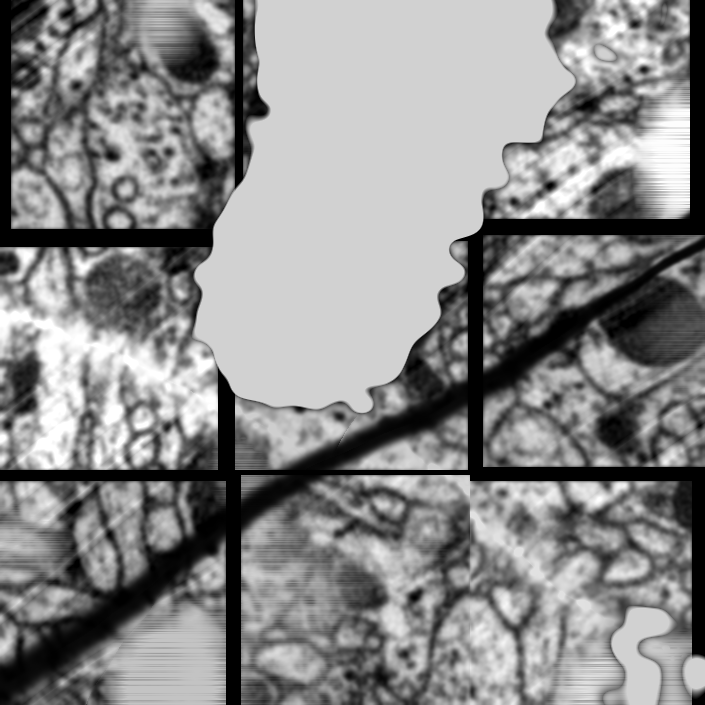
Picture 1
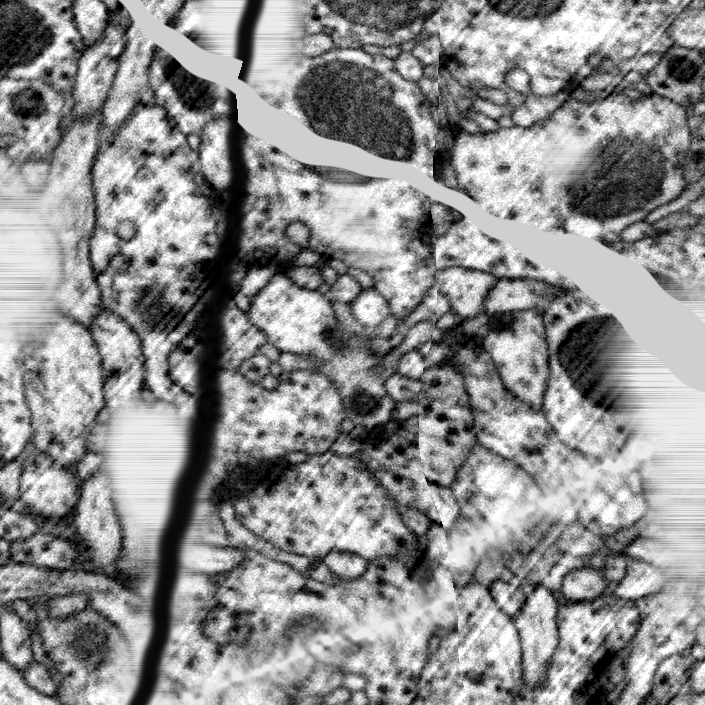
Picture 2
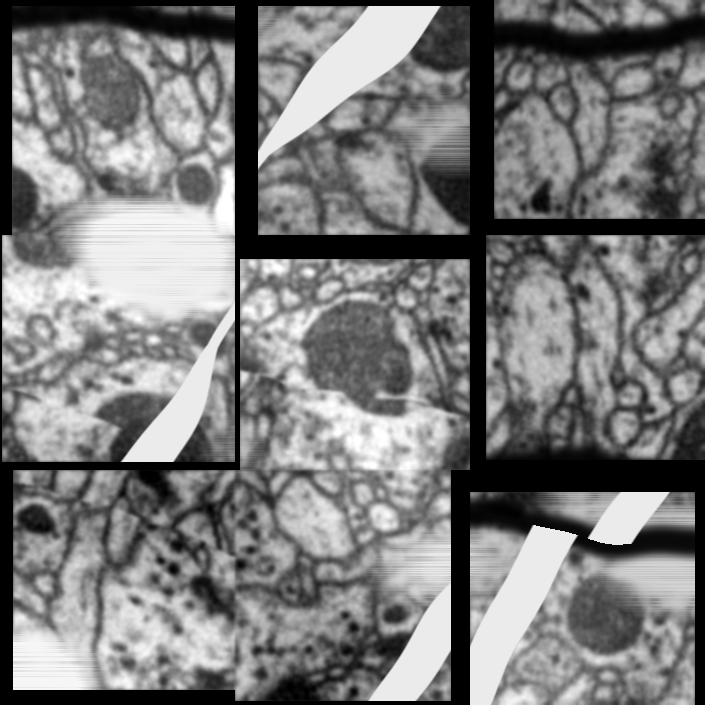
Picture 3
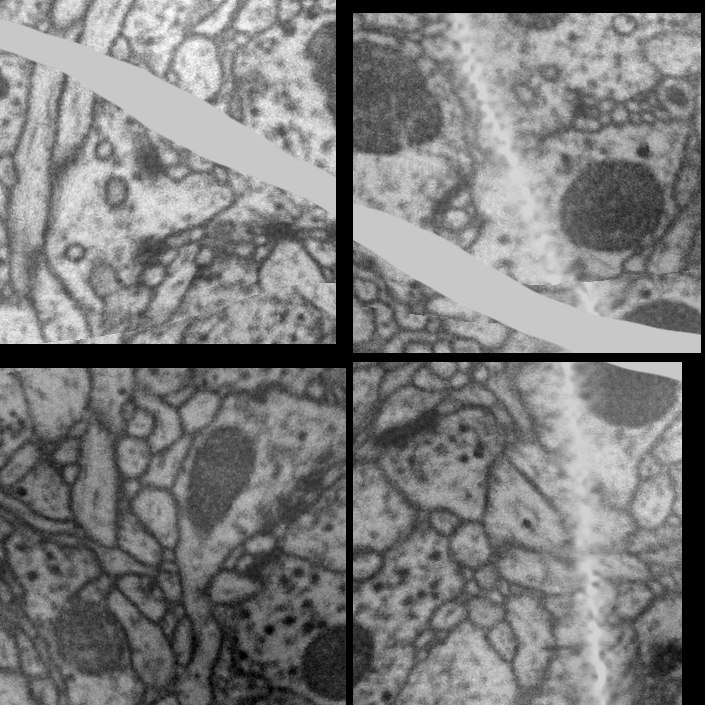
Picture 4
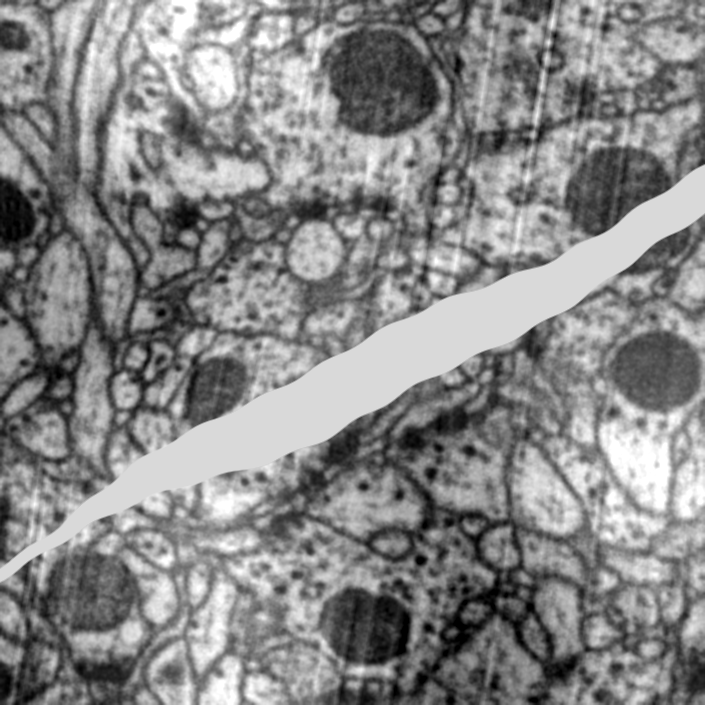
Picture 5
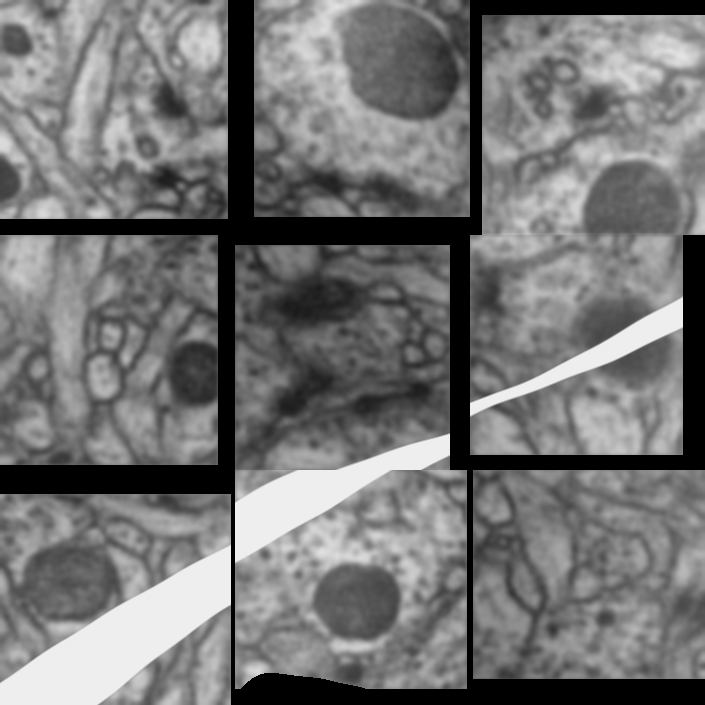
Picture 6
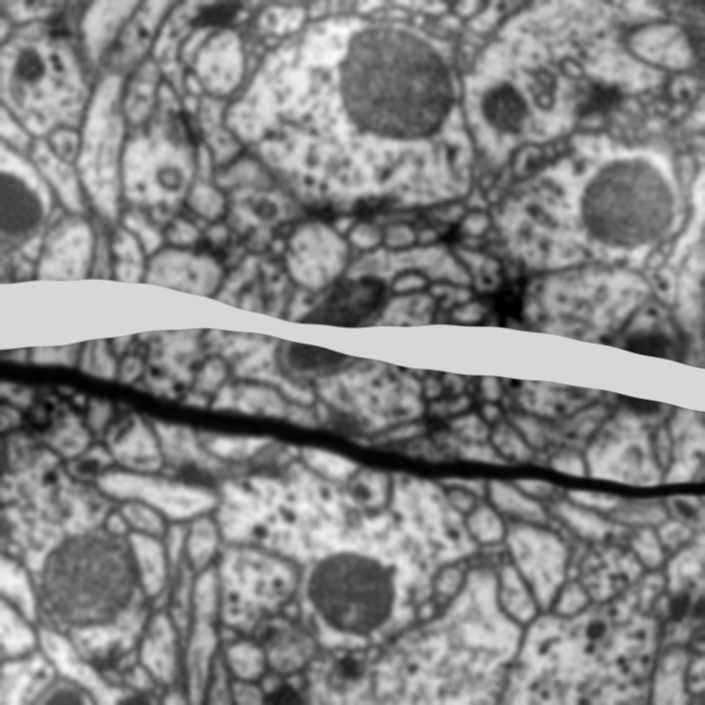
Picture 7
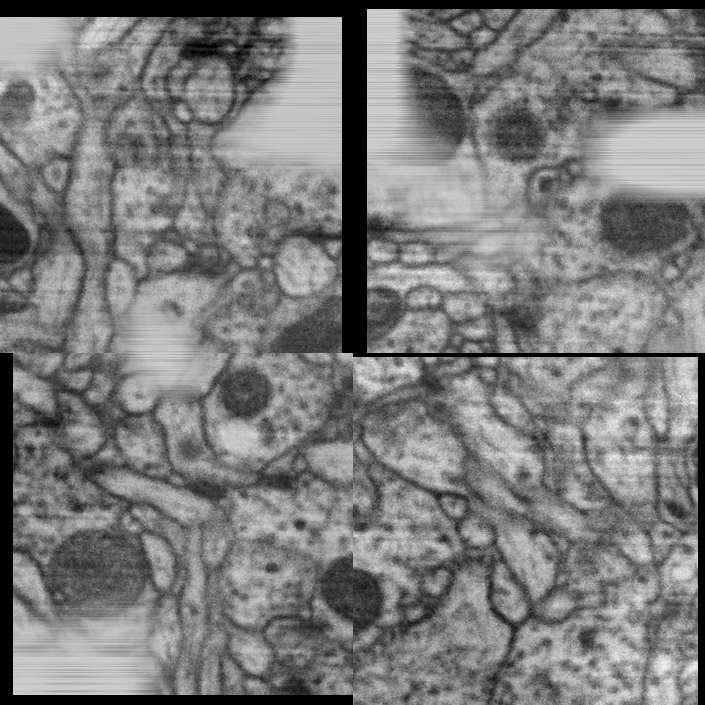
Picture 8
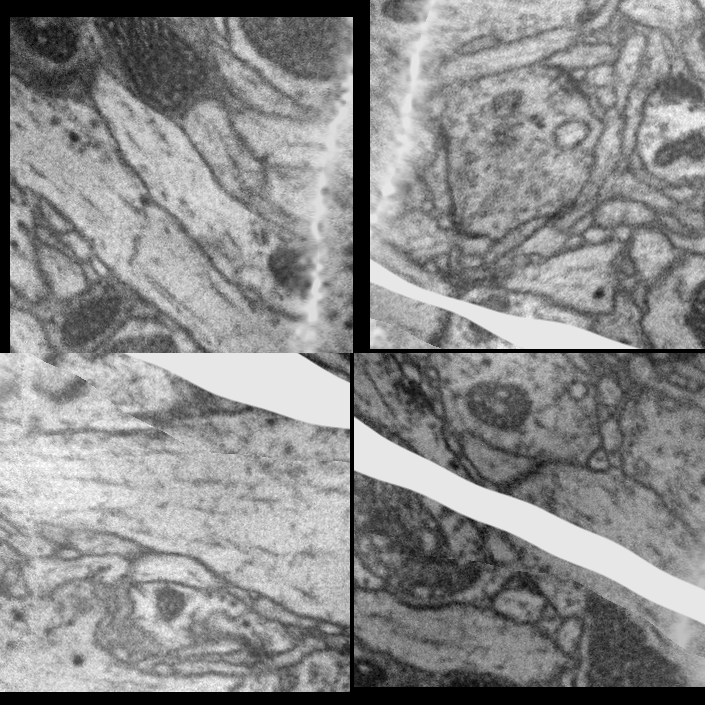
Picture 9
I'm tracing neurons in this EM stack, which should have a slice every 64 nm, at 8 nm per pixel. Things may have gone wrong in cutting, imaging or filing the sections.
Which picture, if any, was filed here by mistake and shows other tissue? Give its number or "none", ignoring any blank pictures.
9

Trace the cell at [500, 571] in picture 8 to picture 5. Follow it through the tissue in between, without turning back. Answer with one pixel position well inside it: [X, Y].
[531, 633]

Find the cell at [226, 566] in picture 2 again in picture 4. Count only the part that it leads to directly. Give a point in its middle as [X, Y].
[226, 588]

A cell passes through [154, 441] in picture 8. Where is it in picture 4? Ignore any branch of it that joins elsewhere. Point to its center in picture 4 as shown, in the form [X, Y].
[131, 538]

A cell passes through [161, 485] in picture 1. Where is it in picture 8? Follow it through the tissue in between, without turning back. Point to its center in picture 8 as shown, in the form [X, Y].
[213, 357]

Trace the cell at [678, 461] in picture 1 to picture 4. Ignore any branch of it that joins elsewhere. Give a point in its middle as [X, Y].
[652, 504]

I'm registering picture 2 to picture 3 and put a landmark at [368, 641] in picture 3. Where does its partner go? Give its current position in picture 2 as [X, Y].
[335, 431]

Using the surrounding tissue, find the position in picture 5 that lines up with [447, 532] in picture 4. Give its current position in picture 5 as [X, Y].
[474, 531]

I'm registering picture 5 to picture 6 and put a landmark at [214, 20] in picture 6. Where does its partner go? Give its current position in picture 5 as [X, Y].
[227, 48]

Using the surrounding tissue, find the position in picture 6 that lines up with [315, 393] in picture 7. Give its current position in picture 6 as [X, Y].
[286, 350]

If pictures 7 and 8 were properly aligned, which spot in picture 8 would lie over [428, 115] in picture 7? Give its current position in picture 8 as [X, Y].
[441, 144]

